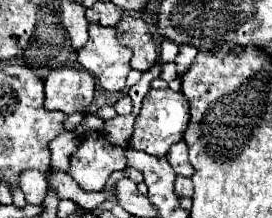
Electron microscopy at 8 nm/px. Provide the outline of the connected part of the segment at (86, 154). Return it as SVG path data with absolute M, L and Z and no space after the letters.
M103 134L81 136L79 148L71 154L69 174L87 192L101 192L115 170L127 166L125 150L113 146Z

